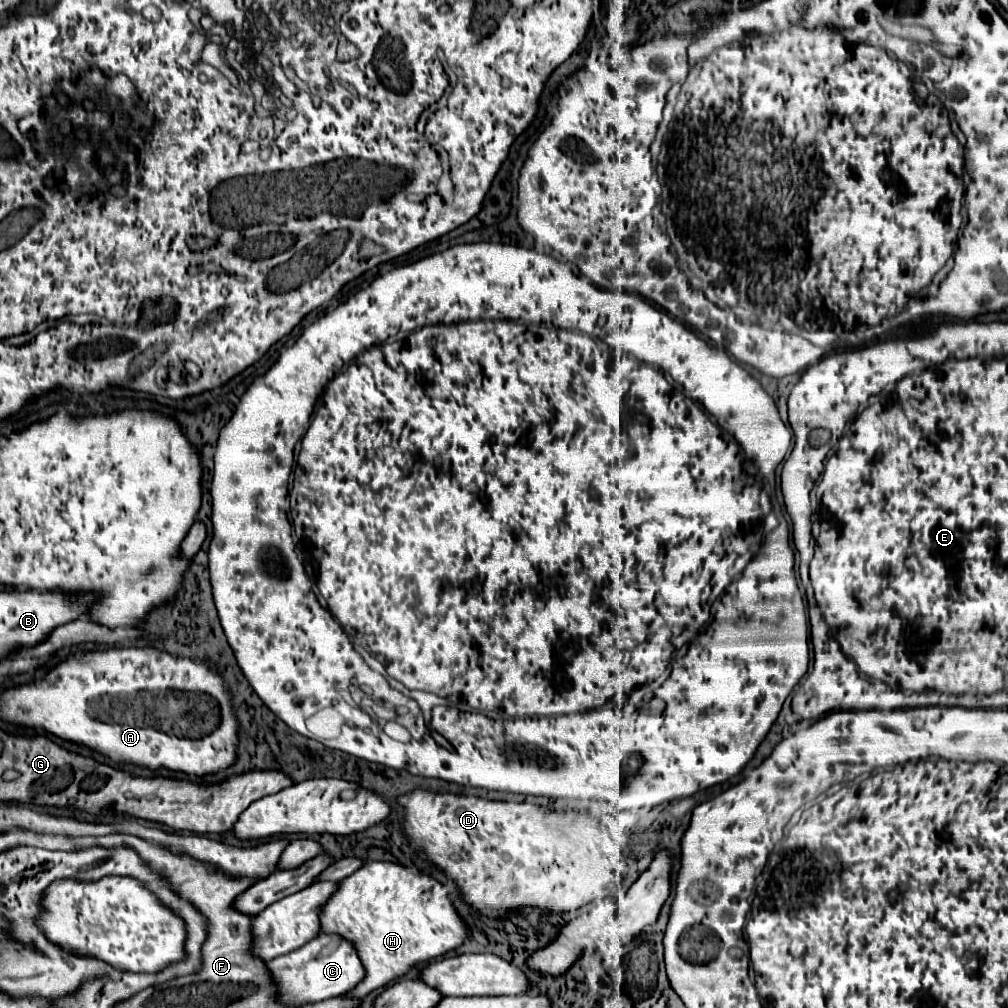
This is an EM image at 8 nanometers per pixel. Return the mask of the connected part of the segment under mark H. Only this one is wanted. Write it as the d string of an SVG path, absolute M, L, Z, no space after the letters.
M393 862L363 864L363 868L355 870L351 876L341 880L337 884L337 890L329 896L329 900L321 908L319 922L321 922L319 934L339 934L347 942L351 942L365 968L365 978L355 988L351 988L347 994L343 994L347 998L353 998L353 996L361 998L377 988L383 988L393 978L403 976L411 966L437 958L461 946L467 938L465 924L457 916L453 902L449 900L447 892L443 890L443 884L439 884L435 878L427 874L421 874L417 870L411 870L401 864L393 864Z

